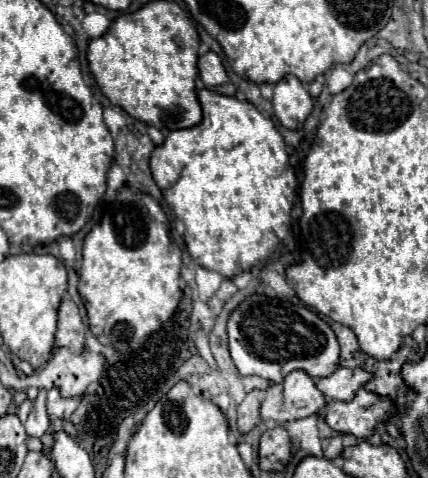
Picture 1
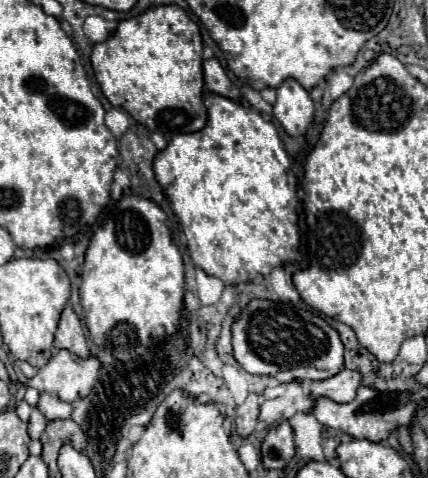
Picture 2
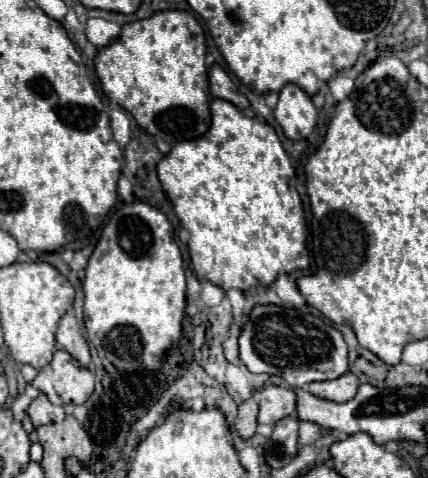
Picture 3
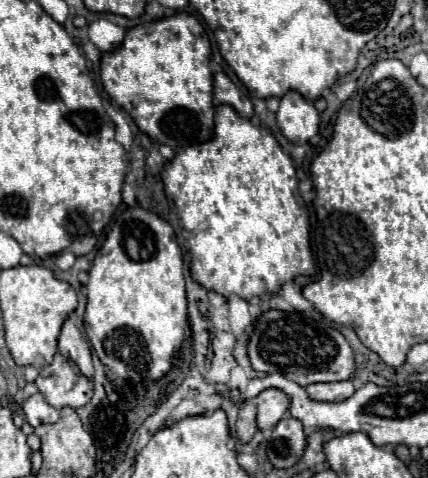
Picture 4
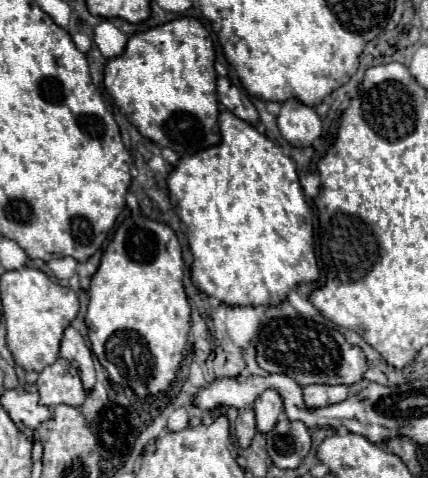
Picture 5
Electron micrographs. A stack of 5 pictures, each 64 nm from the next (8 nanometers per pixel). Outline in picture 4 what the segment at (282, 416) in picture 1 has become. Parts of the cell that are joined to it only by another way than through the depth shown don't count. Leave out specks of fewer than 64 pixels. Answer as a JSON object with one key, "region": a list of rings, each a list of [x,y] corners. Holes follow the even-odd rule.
{"region":[[[268,388],[268,390],[260,392],[254,400],[256,400],[256,408],[258,408],[256,420],[258,420],[260,430],[274,428],[290,408],[290,398],[282,390],[276,390],[276,388]]]}

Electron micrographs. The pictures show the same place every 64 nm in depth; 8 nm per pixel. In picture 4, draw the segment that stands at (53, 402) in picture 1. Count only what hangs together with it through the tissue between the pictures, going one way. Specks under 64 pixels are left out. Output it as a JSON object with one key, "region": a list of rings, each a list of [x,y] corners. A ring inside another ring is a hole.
{"region":[[[32,394],[28,400],[22,402],[22,412],[24,412],[24,418],[30,426],[38,426],[38,424],[46,424],[46,422],[56,422],[60,418],[58,410],[50,404],[44,402],[44,396],[42,394]]]}

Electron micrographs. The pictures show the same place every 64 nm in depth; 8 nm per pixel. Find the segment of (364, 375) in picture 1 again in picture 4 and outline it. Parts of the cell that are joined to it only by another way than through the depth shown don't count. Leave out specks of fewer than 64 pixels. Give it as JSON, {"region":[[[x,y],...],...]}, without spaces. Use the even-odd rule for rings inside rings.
{"region":[[[352,380],[328,382],[328,384],[310,384],[310,386],[306,386],[306,392],[308,392],[308,396],[312,396],[312,400],[342,402],[354,394],[354,386],[352,386]]]}

